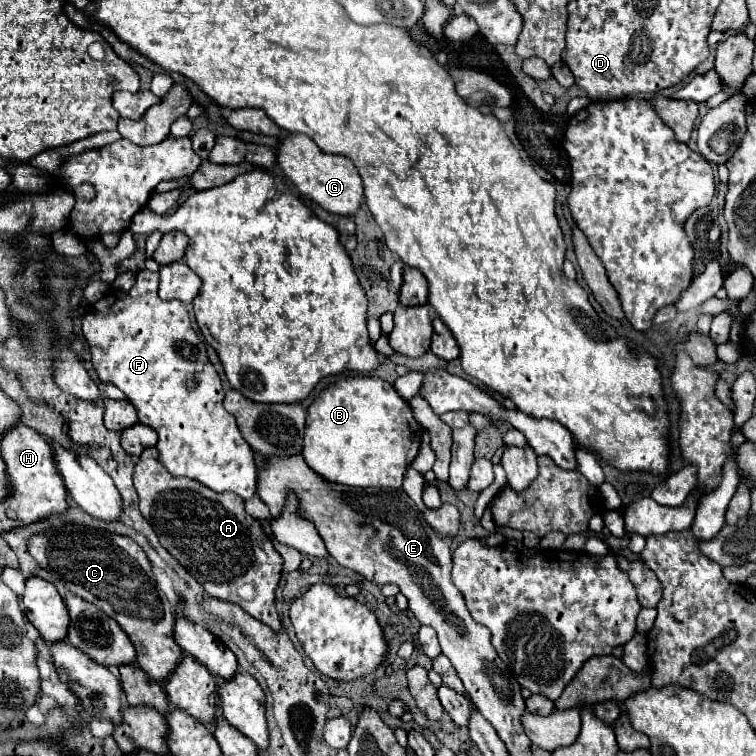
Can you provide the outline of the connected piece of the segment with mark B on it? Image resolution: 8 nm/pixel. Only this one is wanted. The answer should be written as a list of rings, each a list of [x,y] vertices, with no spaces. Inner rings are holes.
[[[344,377],[344,379],[338,379],[336,383],[332,383],[330,387],[326,387],[326,389],[312,401],[312,405],[308,407],[308,413],[306,413],[306,429],[304,429],[304,451],[302,451],[302,455],[304,455],[306,463],[308,463],[316,473],[322,473],[322,477],[328,479],[328,481],[342,483],[342,485],[350,485],[350,487],[392,487],[392,489],[400,489],[400,487],[402,487],[404,473],[406,473],[408,465],[412,463],[412,457],[416,457],[416,453],[418,453],[420,437],[422,437],[422,427],[420,427],[420,423],[414,419],[410,405],[394,391],[394,387],[392,387],[388,381],[384,381],[384,379],[380,379],[380,377]]]

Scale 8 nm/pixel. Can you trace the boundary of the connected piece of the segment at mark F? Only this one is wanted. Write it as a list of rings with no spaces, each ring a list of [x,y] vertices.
[[[148,269],[138,271],[136,283],[130,291],[114,291],[96,301],[82,317],[82,333],[90,345],[92,365],[102,381],[114,383],[122,389],[132,405],[138,409],[138,419],[158,433],[156,449],[160,461],[176,477],[192,477],[212,491],[232,491],[242,499],[250,499],[256,491],[256,461],[238,431],[236,419],[224,409],[224,391],[214,365],[208,359],[206,347],[192,329],[190,313],[180,301],[162,301],[158,297],[158,273]]]

